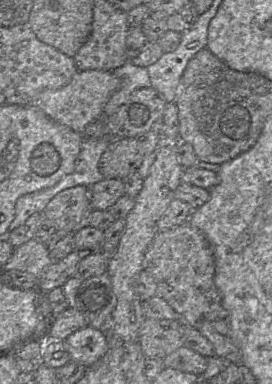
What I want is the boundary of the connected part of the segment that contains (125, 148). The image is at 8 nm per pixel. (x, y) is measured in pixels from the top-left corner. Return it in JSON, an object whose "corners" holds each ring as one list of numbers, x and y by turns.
{"corners":[[136,138,111,141,99,160,99,171,105,179,124,179,136,172,144,154]]}

